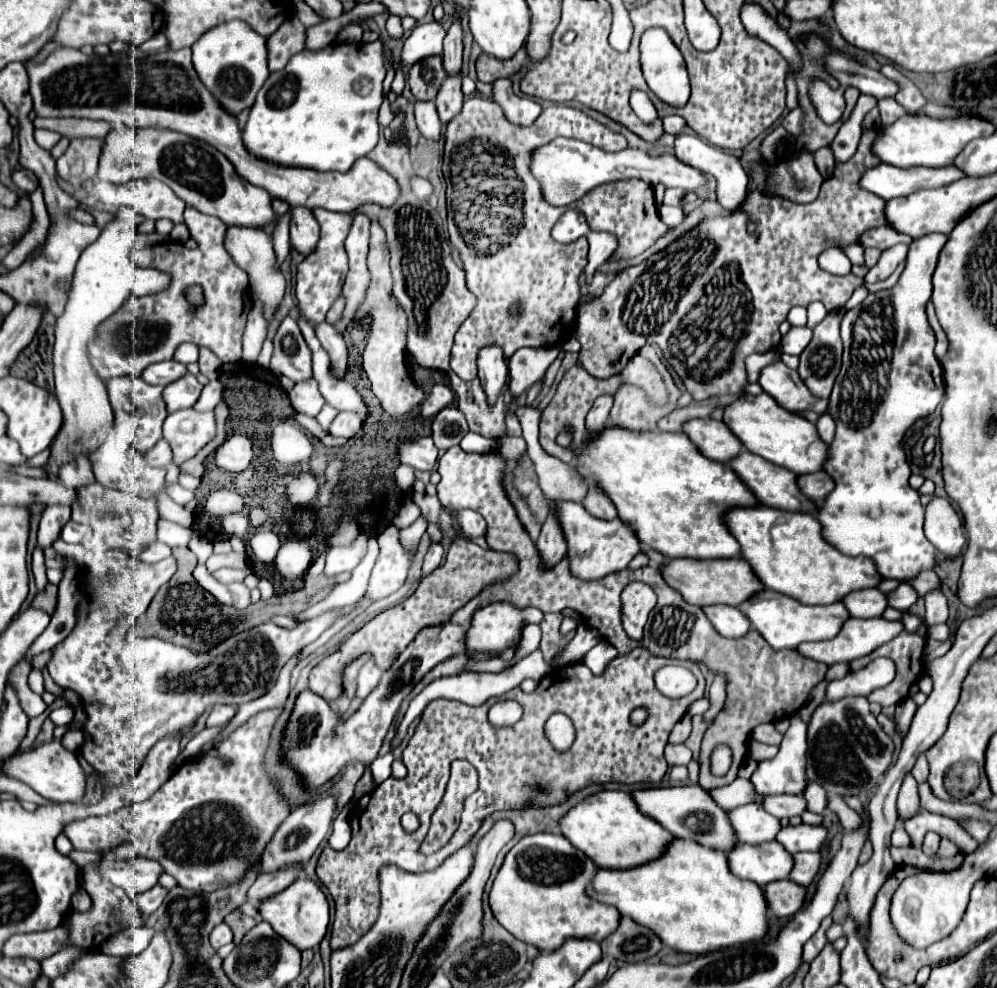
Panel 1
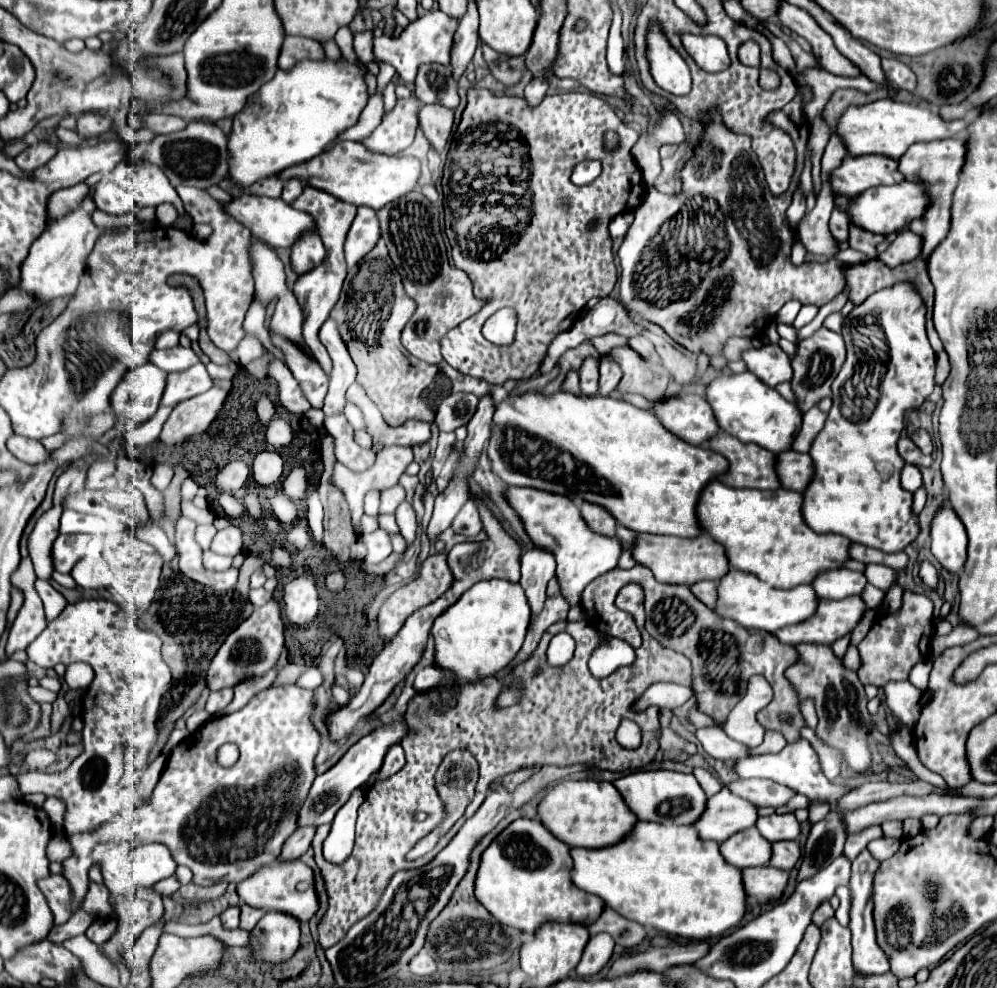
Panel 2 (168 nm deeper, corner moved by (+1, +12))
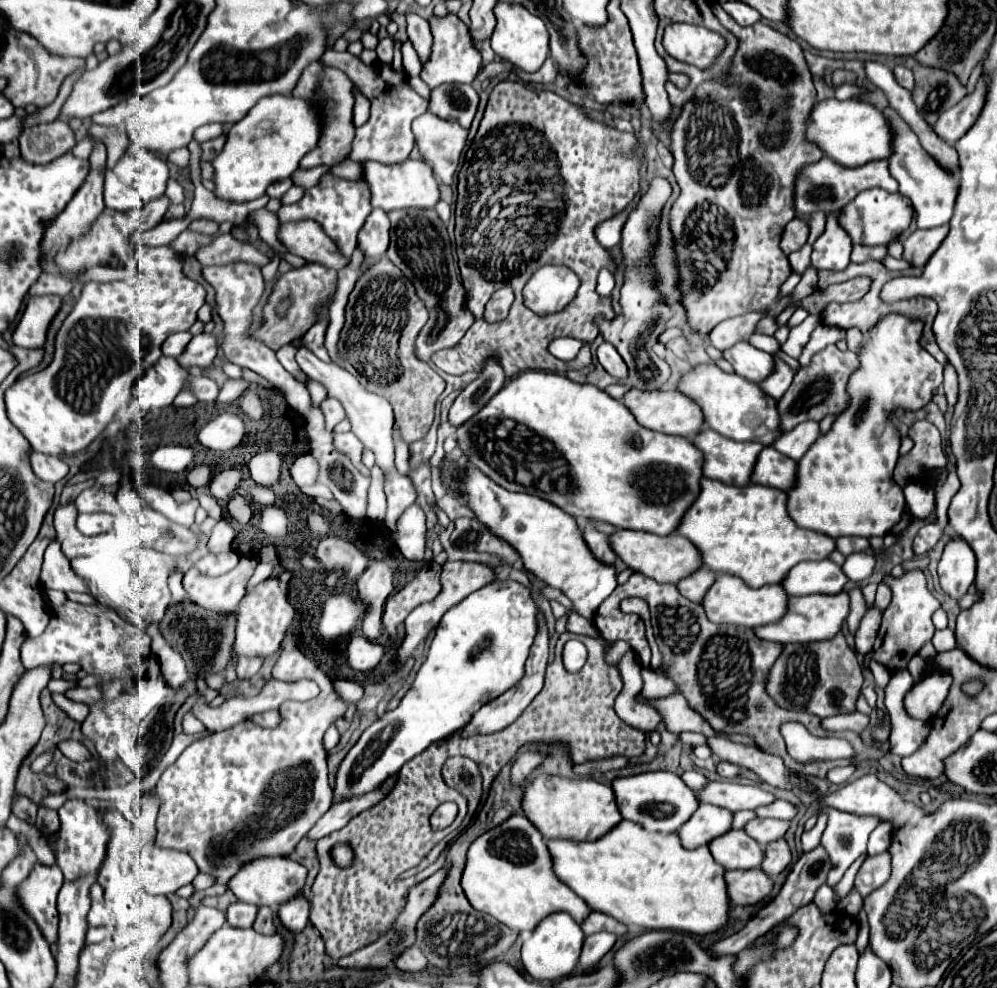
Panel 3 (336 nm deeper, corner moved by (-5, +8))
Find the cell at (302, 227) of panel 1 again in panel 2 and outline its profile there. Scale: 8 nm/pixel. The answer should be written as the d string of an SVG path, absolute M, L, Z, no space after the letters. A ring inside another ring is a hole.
M309 234L309 238L301 238L297 246L291 248L291 270L301 276L309 270L317 268L325 258L325 248L319 234Z

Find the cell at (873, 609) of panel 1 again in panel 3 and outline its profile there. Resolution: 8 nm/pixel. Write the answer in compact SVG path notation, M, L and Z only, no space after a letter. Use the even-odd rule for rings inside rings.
M801 562L793 566L787 578L783 580L783 588L791 596L805 596L805 594L839 594L847 586L849 578L843 570L831 562Z

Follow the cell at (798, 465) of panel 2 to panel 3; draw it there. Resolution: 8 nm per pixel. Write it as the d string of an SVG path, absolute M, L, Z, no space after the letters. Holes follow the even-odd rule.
M769 446L759 454L751 482L779 490L791 490L795 486L795 468L797 462L793 458L787 458Z

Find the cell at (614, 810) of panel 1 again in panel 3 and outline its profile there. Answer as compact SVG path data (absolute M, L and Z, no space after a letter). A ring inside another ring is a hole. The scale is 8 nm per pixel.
M539 774L531 780L523 794L523 812L545 840L575 840L575 842L595 842L603 834L611 832L623 816L619 816L615 796L611 786L595 782L591 778L561 778Z

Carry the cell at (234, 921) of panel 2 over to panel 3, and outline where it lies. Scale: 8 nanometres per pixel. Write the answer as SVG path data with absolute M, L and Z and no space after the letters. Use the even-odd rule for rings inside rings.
M243 902L231 904L227 908L227 924L239 926L239 928L251 928L255 922L255 914L257 914L257 908L251 904L243 904Z

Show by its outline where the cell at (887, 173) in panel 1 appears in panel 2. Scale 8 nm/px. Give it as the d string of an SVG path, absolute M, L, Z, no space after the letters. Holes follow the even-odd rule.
M867 154L861 158L845 156L841 166L829 174L833 196L855 196L867 188L881 184L899 184L903 178L897 174L897 162L881 154Z

